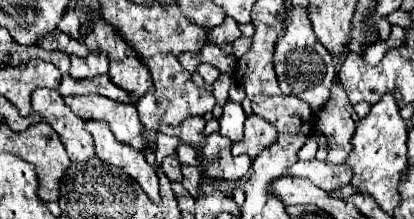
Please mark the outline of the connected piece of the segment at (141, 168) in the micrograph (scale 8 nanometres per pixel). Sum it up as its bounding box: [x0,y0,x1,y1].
[85,121,161,203]

